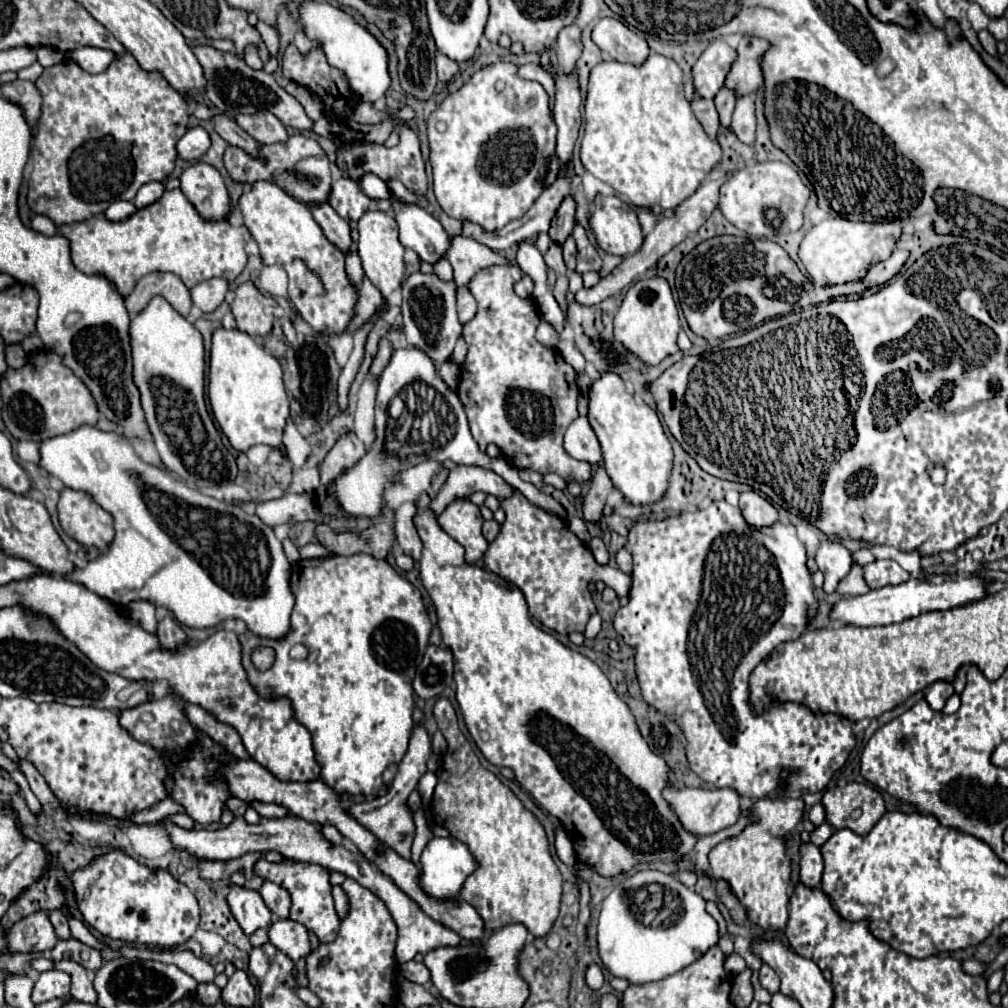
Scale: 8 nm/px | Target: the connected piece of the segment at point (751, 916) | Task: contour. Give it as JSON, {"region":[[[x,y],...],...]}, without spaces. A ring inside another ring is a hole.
{"region":[[[786,797],[786,801],[780,799],[762,799],[756,805],[752,805],[752,813],[758,817],[756,823],[748,825],[738,837],[734,839],[726,839],[722,843],[718,843],[712,851],[710,851],[710,869],[712,869],[712,877],[714,879],[722,879],[728,883],[730,891],[736,895],[736,899],[740,901],[740,905],[746,911],[748,923],[762,927],[764,931],[784,931],[788,925],[788,917],[790,917],[790,899],[788,899],[788,883],[790,883],[790,863],[784,855],[786,843],[782,841],[784,835],[788,835],[790,831],[796,829],[800,817],[802,817],[802,799],[794,799],[794,797]]]}

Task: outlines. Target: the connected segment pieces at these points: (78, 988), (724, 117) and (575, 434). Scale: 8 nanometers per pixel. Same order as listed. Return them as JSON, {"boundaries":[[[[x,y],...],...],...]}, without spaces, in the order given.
{"boundaries":[[[[56,961],[54,965],[56,965],[56,969],[68,973],[68,975],[72,977],[70,997],[72,997],[74,1001],[92,1003],[92,1005],[98,1003],[98,997],[96,997],[96,991],[94,991],[92,979],[88,977],[88,971],[86,971],[80,963],[76,963],[76,961]]],[[[720,89],[720,93],[714,97],[714,103],[716,103],[716,109],[718,109],[718,115],[720,115],[720,123],[722,127],[728,127],[730,125],[730,117],[734,113],[734,107],[736,107],[736,91],[734,89]]],[[[578,417],[566,431],[564,435],[564,449],[570,457],[578,461],[586,461],[590,465],[600,465],[602,463],[602,451],[600,443],[588,425],[586,417]]]]}

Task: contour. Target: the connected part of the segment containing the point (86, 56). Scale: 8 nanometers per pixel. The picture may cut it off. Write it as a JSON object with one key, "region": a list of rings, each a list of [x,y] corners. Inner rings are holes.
{"region":[[[82,47],[70,53],[70,59],[74,59],[88,73],[102,73],[112,63],[114,57],[116,57],[114,53],[96,47]]]}

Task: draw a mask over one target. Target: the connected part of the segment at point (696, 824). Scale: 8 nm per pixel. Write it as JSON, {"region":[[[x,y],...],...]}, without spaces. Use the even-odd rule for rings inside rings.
{"region":[[[678,787],[678,789],[664,789],[664,799],[676,809],[676,815],[680,817],[682,825],[696,833],[698,837],[716,833],[720,829],[726,829],[734,825],[740,817],[740,795],[736,789],[690,789],[690,787]]]}

